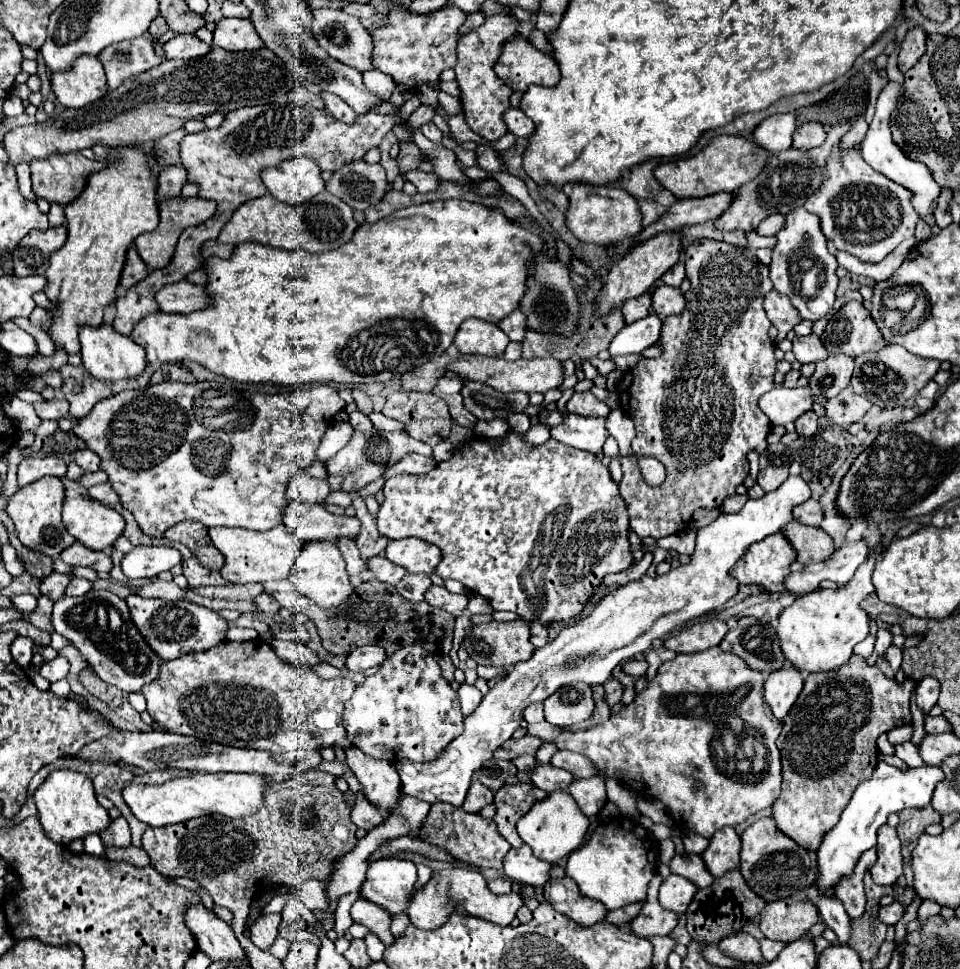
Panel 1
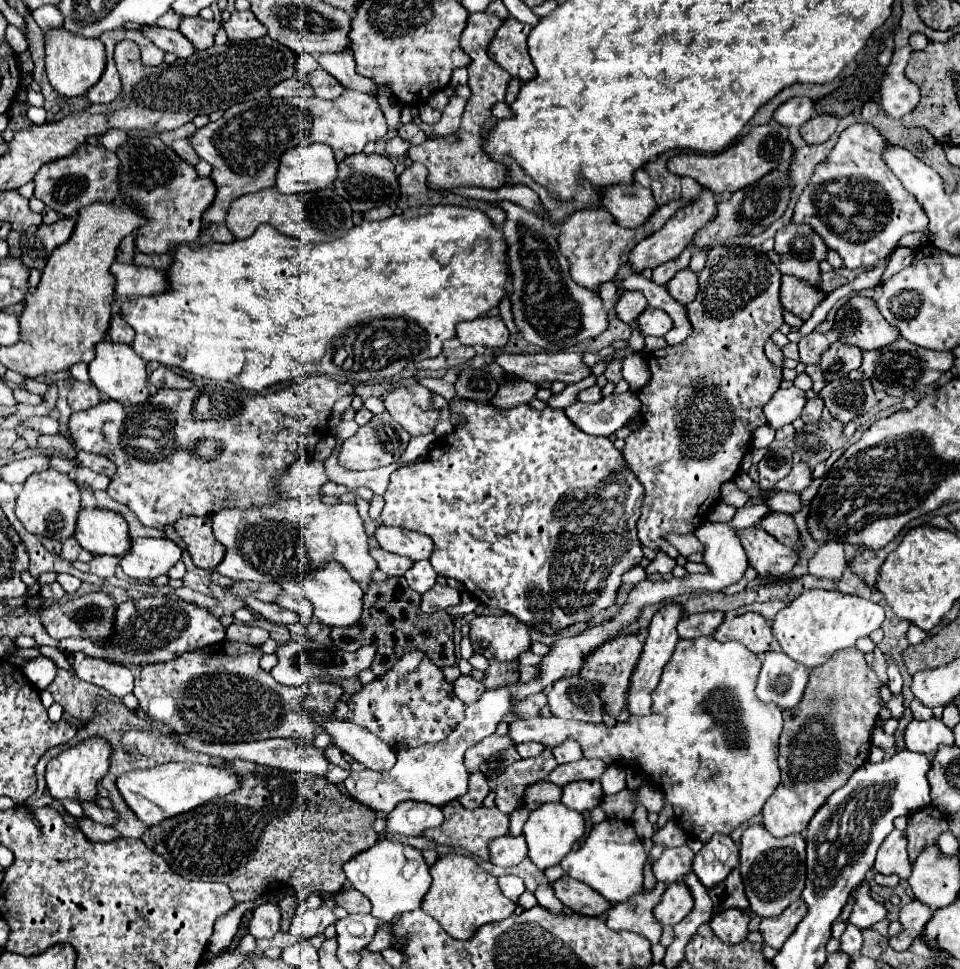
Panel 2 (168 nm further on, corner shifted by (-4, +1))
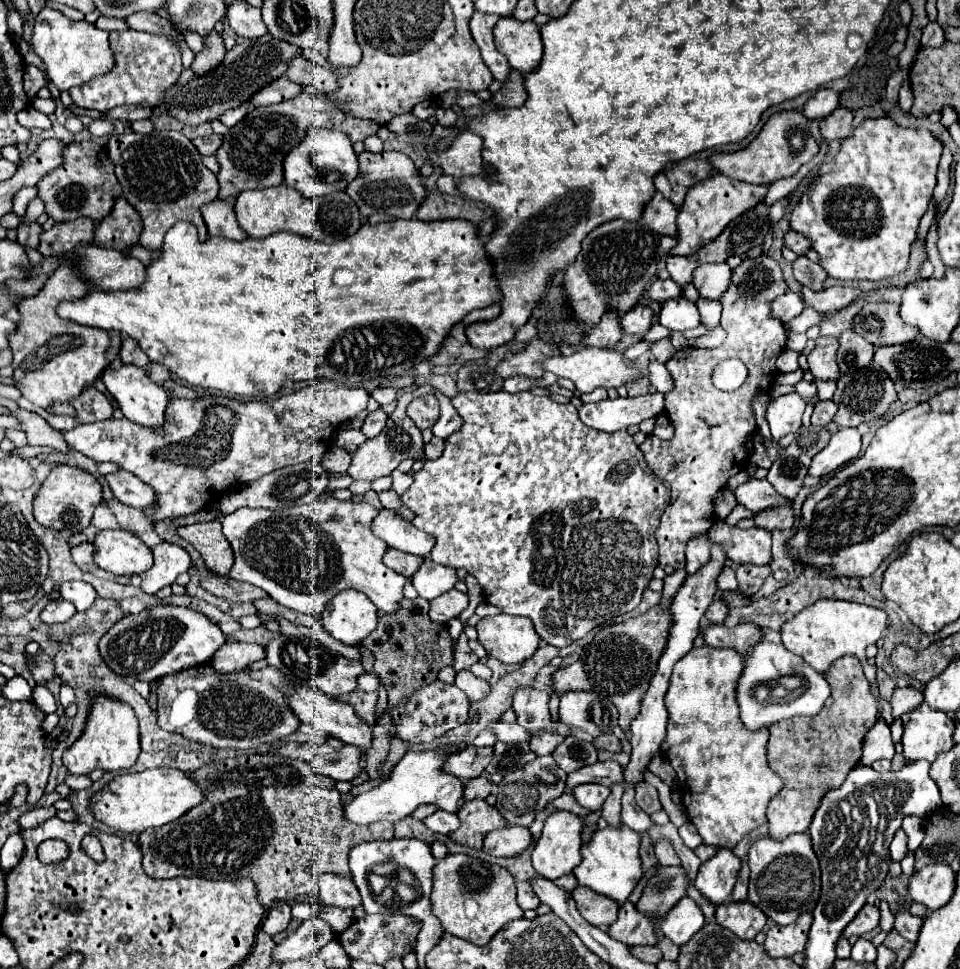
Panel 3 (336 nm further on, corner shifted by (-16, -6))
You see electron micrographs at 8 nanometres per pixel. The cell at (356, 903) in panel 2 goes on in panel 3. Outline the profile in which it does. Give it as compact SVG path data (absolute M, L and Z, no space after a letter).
M322 875L318 879L320 899L324 905L340 907L340 909L356 909L360 907L360 893L350 879L336 875Z

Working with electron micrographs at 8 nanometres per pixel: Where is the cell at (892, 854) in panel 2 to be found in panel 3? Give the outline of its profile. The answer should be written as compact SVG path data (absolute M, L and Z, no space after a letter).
M902 829L896 833L896 837L890 845L890 855L892 855L892 861L896 861L896 863L900 863L908 855L908 837Z

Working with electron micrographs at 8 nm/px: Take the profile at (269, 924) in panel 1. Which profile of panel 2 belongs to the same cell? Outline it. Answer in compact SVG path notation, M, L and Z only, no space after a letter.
M264 902L258 906L250 920L250 934L254 938L272 938L280 930L280 910L276 904Z

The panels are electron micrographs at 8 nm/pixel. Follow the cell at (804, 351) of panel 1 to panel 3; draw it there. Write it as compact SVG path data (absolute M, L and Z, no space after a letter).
M834 337L816 339L816 347L808 355L808 365L816 379L836 379L838 377L836 351L838 351L838 341Z

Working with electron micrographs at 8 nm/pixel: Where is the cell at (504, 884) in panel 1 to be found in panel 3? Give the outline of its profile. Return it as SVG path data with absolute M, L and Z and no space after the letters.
M518 883L516 885L516 889L518 889L518 905L522 907L522 909L536 909L538 907L538 903L540 903L540 899L538 899L538 895L532 891L532 885L530 883Z

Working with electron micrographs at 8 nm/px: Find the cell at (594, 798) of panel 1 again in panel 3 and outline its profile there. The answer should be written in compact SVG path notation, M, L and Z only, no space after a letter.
M586 783L586 785L578 785L572 793L582 807L586 807L590 813L594 813L594 811L600 811L600 807L604 805L604 799L610 795L610 789L604 785Z

